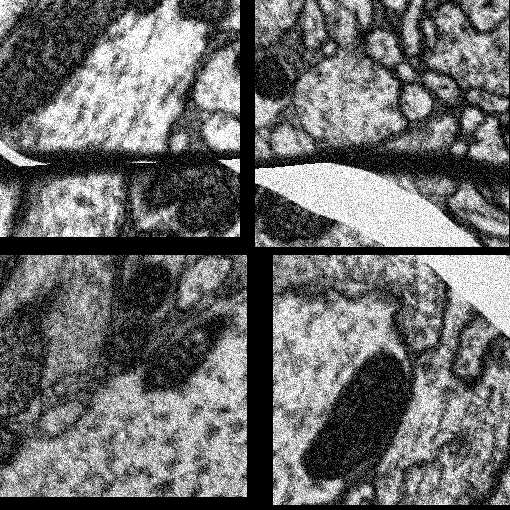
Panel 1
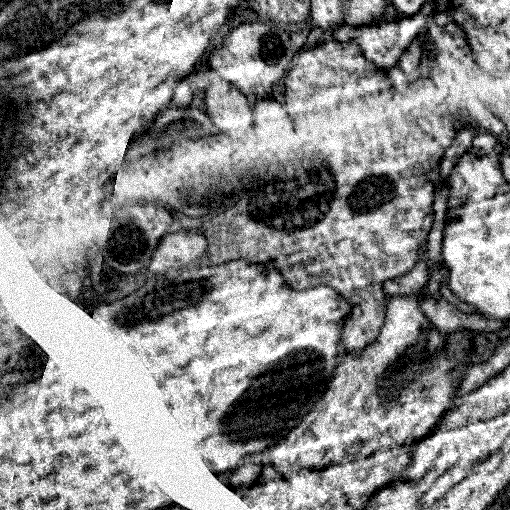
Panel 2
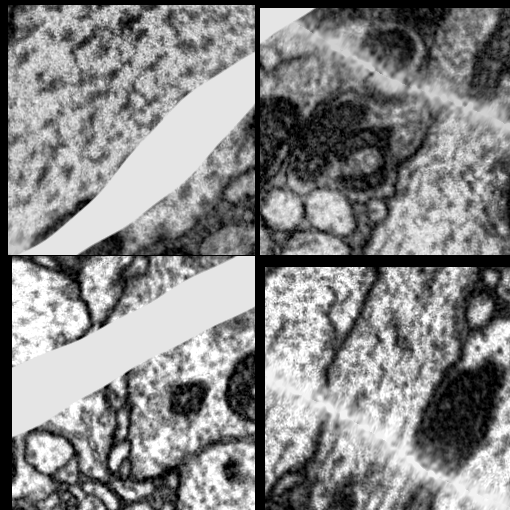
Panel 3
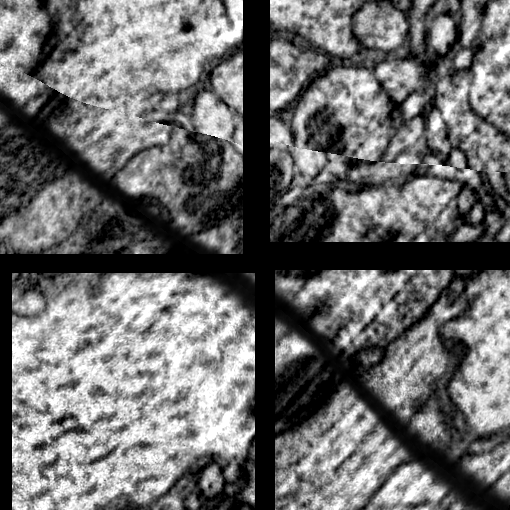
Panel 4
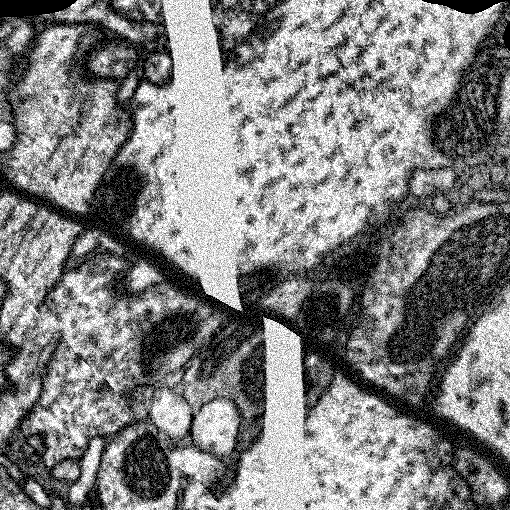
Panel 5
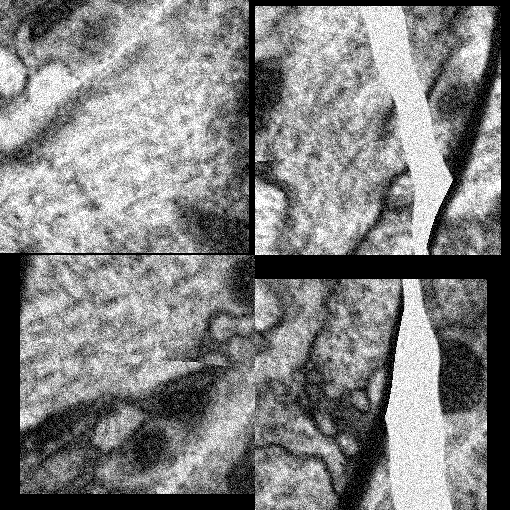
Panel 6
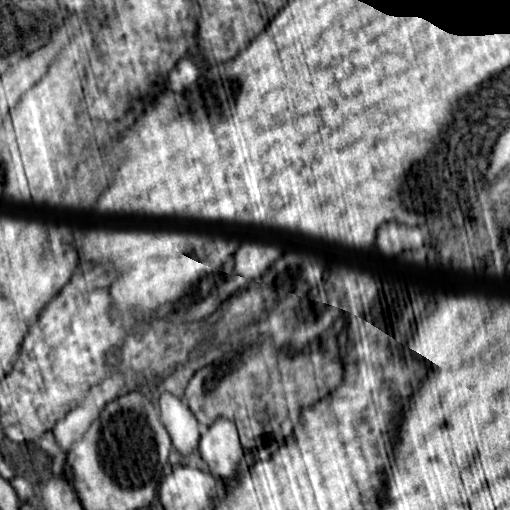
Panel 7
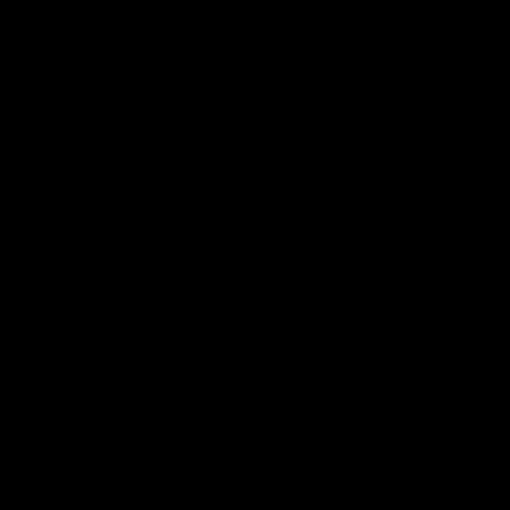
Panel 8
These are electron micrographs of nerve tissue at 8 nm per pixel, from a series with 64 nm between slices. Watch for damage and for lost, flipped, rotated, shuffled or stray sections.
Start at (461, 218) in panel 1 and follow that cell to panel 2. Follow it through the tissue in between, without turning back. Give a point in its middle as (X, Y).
(411, 282)

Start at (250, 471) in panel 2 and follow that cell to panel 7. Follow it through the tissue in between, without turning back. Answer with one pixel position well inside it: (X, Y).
(185, 73)

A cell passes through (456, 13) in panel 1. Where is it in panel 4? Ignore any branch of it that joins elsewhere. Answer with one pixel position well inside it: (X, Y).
(499, 164)

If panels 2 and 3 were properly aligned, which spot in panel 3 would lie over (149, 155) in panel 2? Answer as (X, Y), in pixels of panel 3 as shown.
(398, 157)

